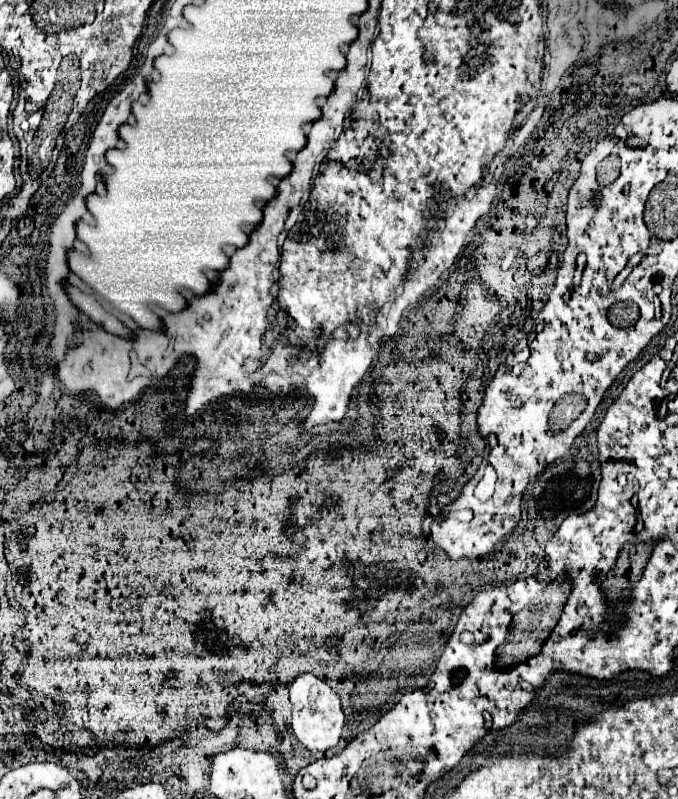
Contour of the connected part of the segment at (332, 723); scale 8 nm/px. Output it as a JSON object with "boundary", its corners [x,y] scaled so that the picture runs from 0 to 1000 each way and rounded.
{"boundary":[[[445,844],[428,856],[428,879],[431,879],[431,916],[457,941],[484,941],[499,934],[507,891],[501,884],[499,869],[472,849],[460,844]]]}

